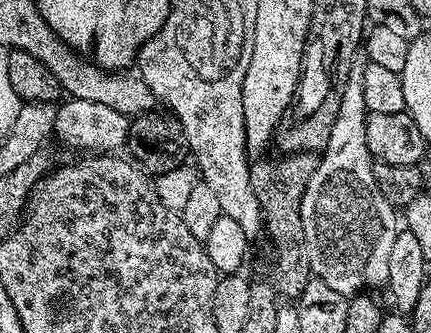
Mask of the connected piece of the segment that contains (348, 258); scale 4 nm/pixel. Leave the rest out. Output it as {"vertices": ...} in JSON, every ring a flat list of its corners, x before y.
{"vertices":[[355,63,350,68,348,83,340,99,336,124,332,127,332,135,328,138,324,152,318,157,318,166,312,179,308,179,308,191,304,191,300,207,300,219,304,223,304,247,311,274,317,280,328,283,332,291,341,293,347,299,359,291,374,291,370,289,383,288,386,285,388,254,392,251,392,243,396,243,396,235,400,232,399,214,388,200,384,199,376,185,373,174,375,160,371,157,366,142,365,70,366,65,362,63]]}

